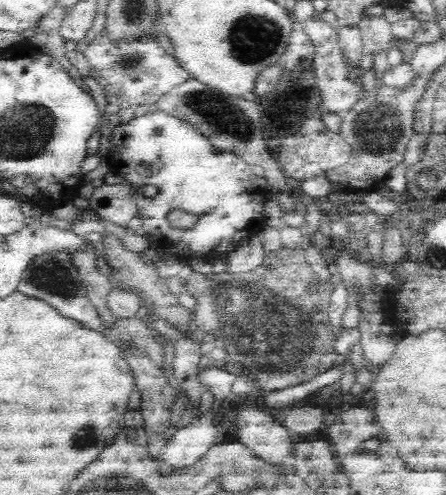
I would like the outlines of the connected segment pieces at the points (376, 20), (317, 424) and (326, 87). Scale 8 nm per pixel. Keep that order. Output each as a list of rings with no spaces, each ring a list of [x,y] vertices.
[[[361,14],[357,27],[364,41],[364,56],[376,56],[380,52],[388,52],[395,43],[391,33],[391,24],[382,15],[366,16]]]
[[[299,406],[284,413],[284,425],[294,436],[308,437],[322,434],[322,424],[326,421],[325,413],[314,406]]]
[[[316,15],[306,20],[303,27],[314,45],[311,69],[314,71],[314,88],[321,99],[318,108],[320,115],[340,115],[350,110],[363,97],[362,94],[365,94],[364,82],[362,82],[364,70],[360,68],[360,65],[352,64],[346,59],[345,52],[342,51],[338,31],[333,25]]]

